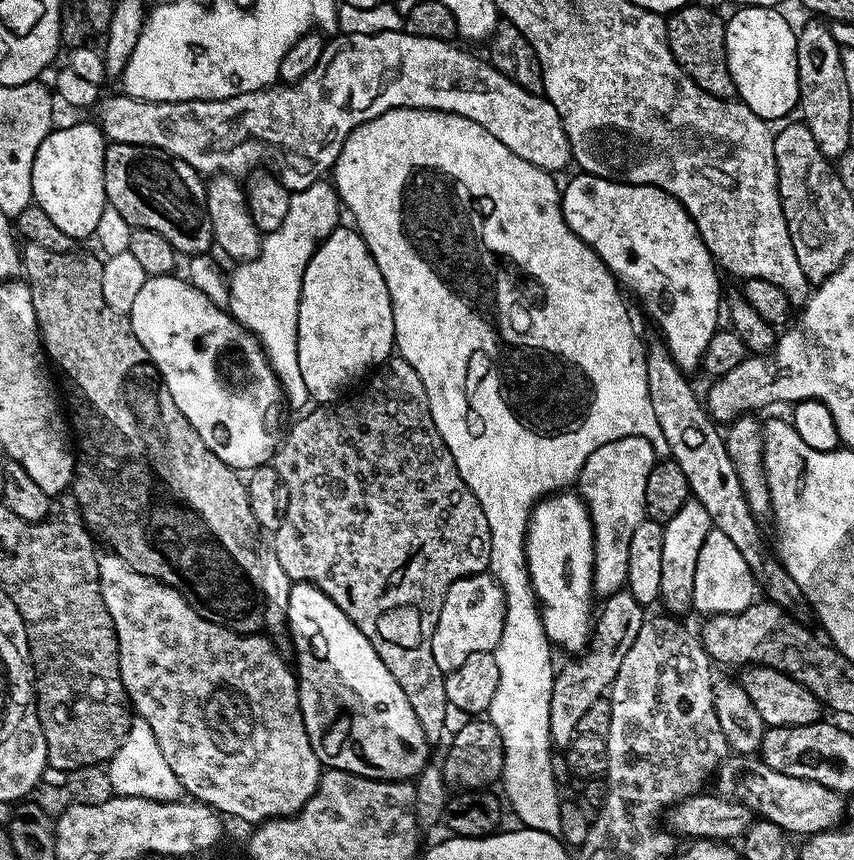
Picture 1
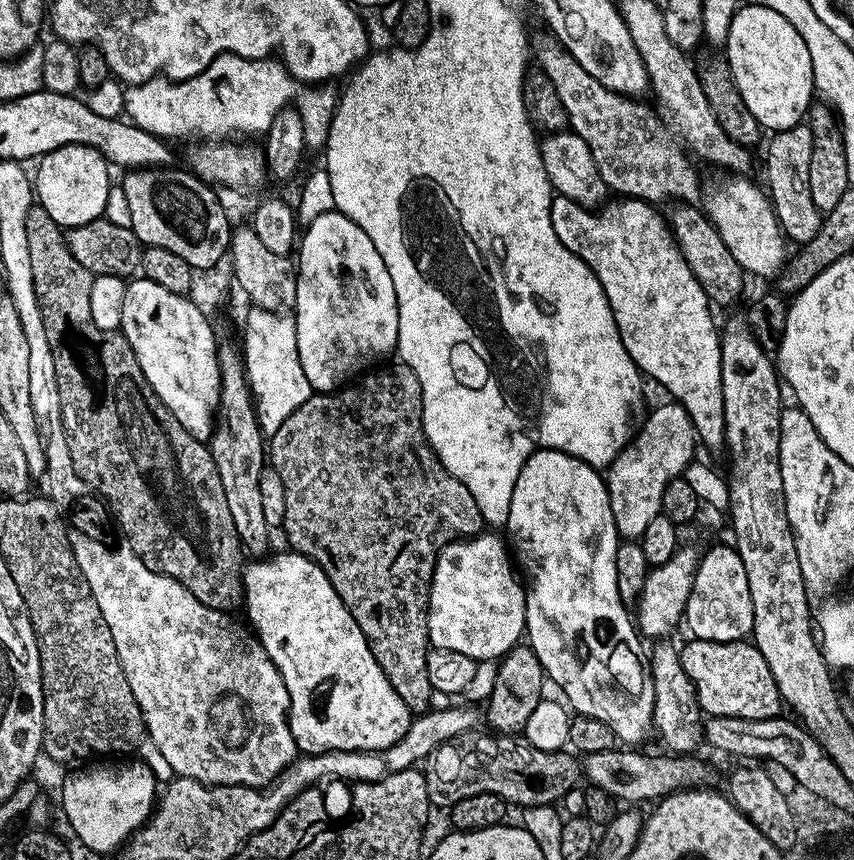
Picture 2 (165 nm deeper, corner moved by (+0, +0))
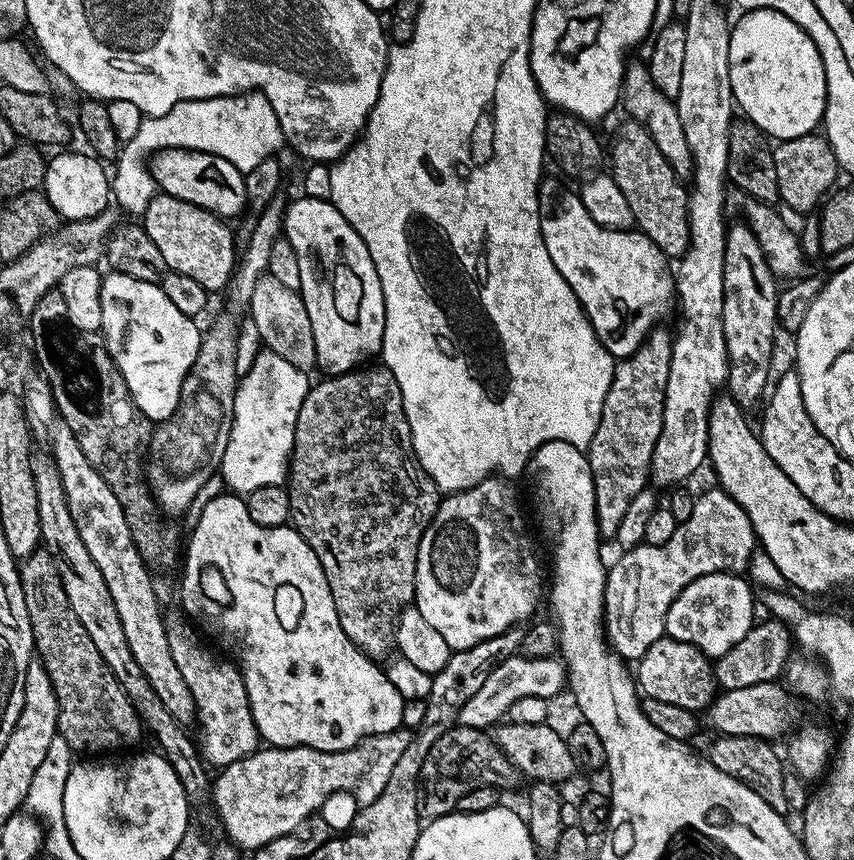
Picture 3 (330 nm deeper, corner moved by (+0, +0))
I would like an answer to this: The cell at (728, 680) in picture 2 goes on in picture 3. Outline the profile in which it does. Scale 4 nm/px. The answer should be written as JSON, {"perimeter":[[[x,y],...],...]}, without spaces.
{"perimeter":[[[667,636],[660,637],[637,661],[636,681],[641,693],[650,700],[667,702],[682,709],[705,711],[718,692],[715,669],[711,659],[689,643],[680,643]]]}

